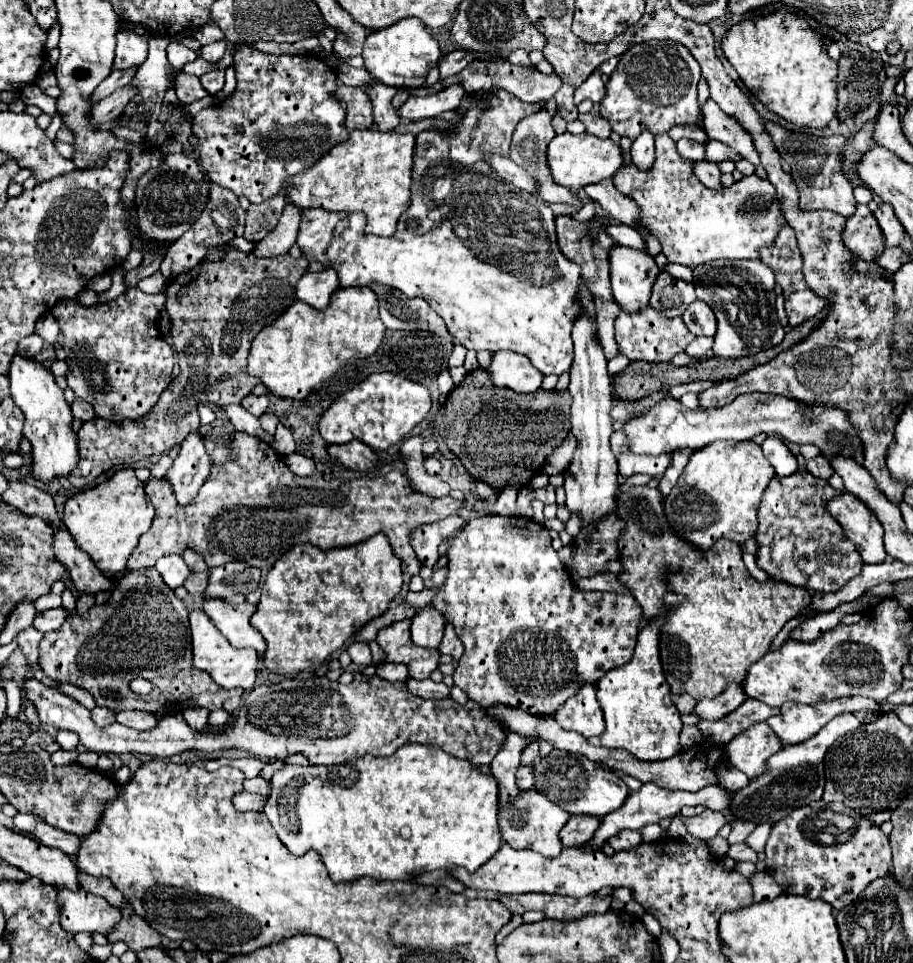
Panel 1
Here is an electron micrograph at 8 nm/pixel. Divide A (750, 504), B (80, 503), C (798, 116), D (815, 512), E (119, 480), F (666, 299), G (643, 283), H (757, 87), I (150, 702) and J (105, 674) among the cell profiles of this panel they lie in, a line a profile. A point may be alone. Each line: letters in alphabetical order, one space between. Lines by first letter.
A
B E
C H
D
F
G
I J

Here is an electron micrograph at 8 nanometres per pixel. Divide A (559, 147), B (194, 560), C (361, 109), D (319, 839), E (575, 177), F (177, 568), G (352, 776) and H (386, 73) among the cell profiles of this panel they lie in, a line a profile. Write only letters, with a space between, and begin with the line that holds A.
A E
B
C
D G
F
H

